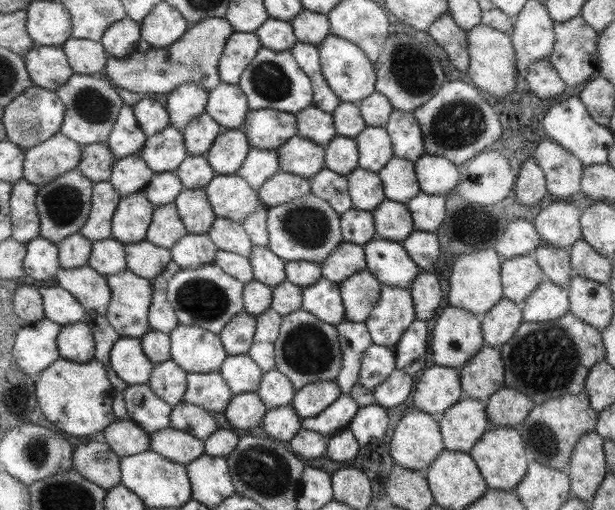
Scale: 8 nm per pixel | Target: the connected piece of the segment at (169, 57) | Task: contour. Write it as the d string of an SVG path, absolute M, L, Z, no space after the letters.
M226 17L200 20L192 24L177 43L169 47L151 46L144 53L137 51L123 58L109 55L105 73L113 84L131 92L152 92L167 96L175 87L186 83L199 83L212 91L222 82L220 60L234 31L234 25Z

